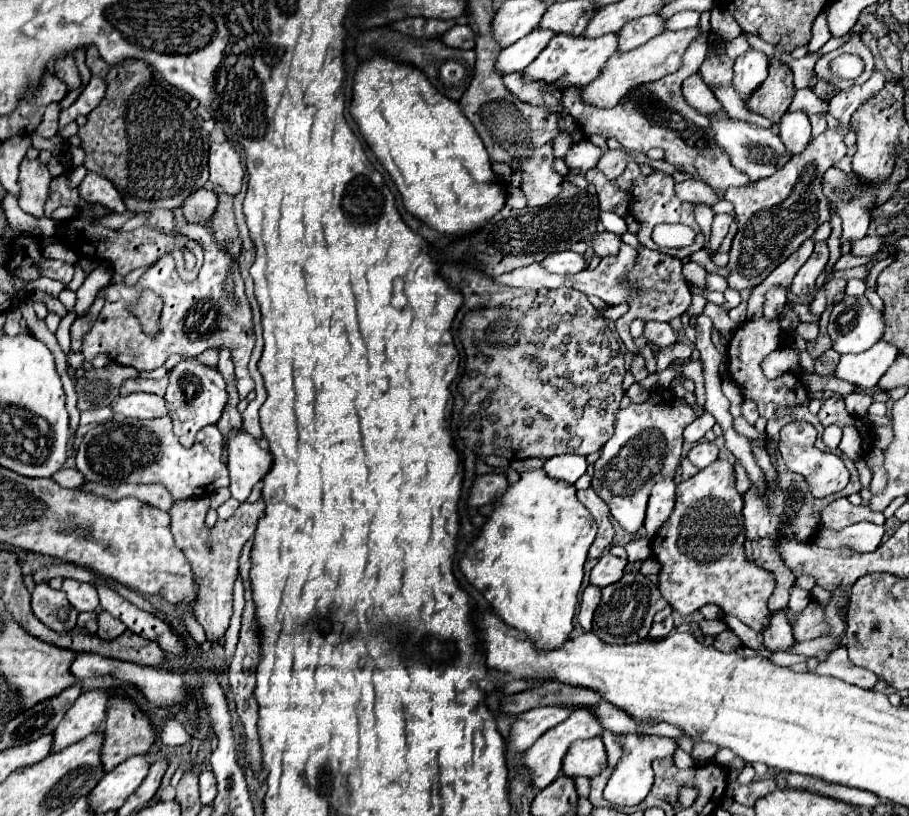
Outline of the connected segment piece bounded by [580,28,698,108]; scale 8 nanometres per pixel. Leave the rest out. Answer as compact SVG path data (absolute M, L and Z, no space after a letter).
M688 28L688 30L678 30L678 32L662 32L630 52L610 56L606 66L600 70L598 78L594 78L594 82L580 88L582 102L588 102L590 106L598 106L598 108L610 108L610 106L616 106L630 90L638 88L642 84L660 80L670 72L676 72L680 68L684 50L696 36L698 36L698 28Z

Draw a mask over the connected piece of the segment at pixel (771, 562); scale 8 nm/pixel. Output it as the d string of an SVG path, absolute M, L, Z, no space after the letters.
M844 458L846 468L850 470L850 484L848 488L840 490L834 496L828 498L814 498L808 492L808 484L802 476L790 472L780 460L776 460L776 470L778 470L778 490L772 492L768 488L768 494L764 498L756 496L754 490L744 494L744 524L746 524L746 558L750 558L752 562L758 562L758 566L762 566L764 570L770 570L774 574L776 580L776 588L774 594L768 598L768 610L770 612L778 612L782 608L788 606L788 598L790 598L790 586L796 582L796 576L786 568L786 564L782 562L782 558L776 552L778 546L778 538L786 538L786 536L796 536L800 542L808 542L814 532L818 530L818 522L820 522L820 510L824 506L828 506L834 498L840 496L850 496L854 492L860 492L860 480L858 480L858 472L854 468L854 462L850 462L848 458Z

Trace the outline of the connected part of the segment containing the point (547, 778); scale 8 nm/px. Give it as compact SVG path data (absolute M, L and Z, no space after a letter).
M580 708L580 710L574 710L574 712L570 714L570 718L566 718L566 720L560 722L558 726L550 728L548 732L544 732L544 734L532 744L532 748L526 750L524 756L522 756L522 764L524 764L524 768L530 772L530 784L534 786L534 790L542 790L542 788L546 788L548 784L552 784L552 782L558 778L560 766L562 766L562 758L564 758L568 746L570 746L574 740L594 738L594 736L600 734L600 730L602 730L602 728L600 728L598 718L596 718L590 710Z

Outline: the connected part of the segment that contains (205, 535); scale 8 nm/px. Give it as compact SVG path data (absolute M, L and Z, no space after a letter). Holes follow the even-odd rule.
M188 498L188 500L178 500L172 510L172 532L176 538L178 548L186 554L186 558L192 564L192 570L200 582L198 588L198 598L194 604L194 614L196 620L202 624L202 628L208 634L208 640L216 640L228 630L228 622L232 616L232 586L238 578L238 558L244 542L254 536L258 518L264 514L264 502L244 502L236 510L236 514L226 520L226 522L216 522L212 530L204 526L204 516L210 509L210 499ZM204 542L212 542L212 548L206 548Z

